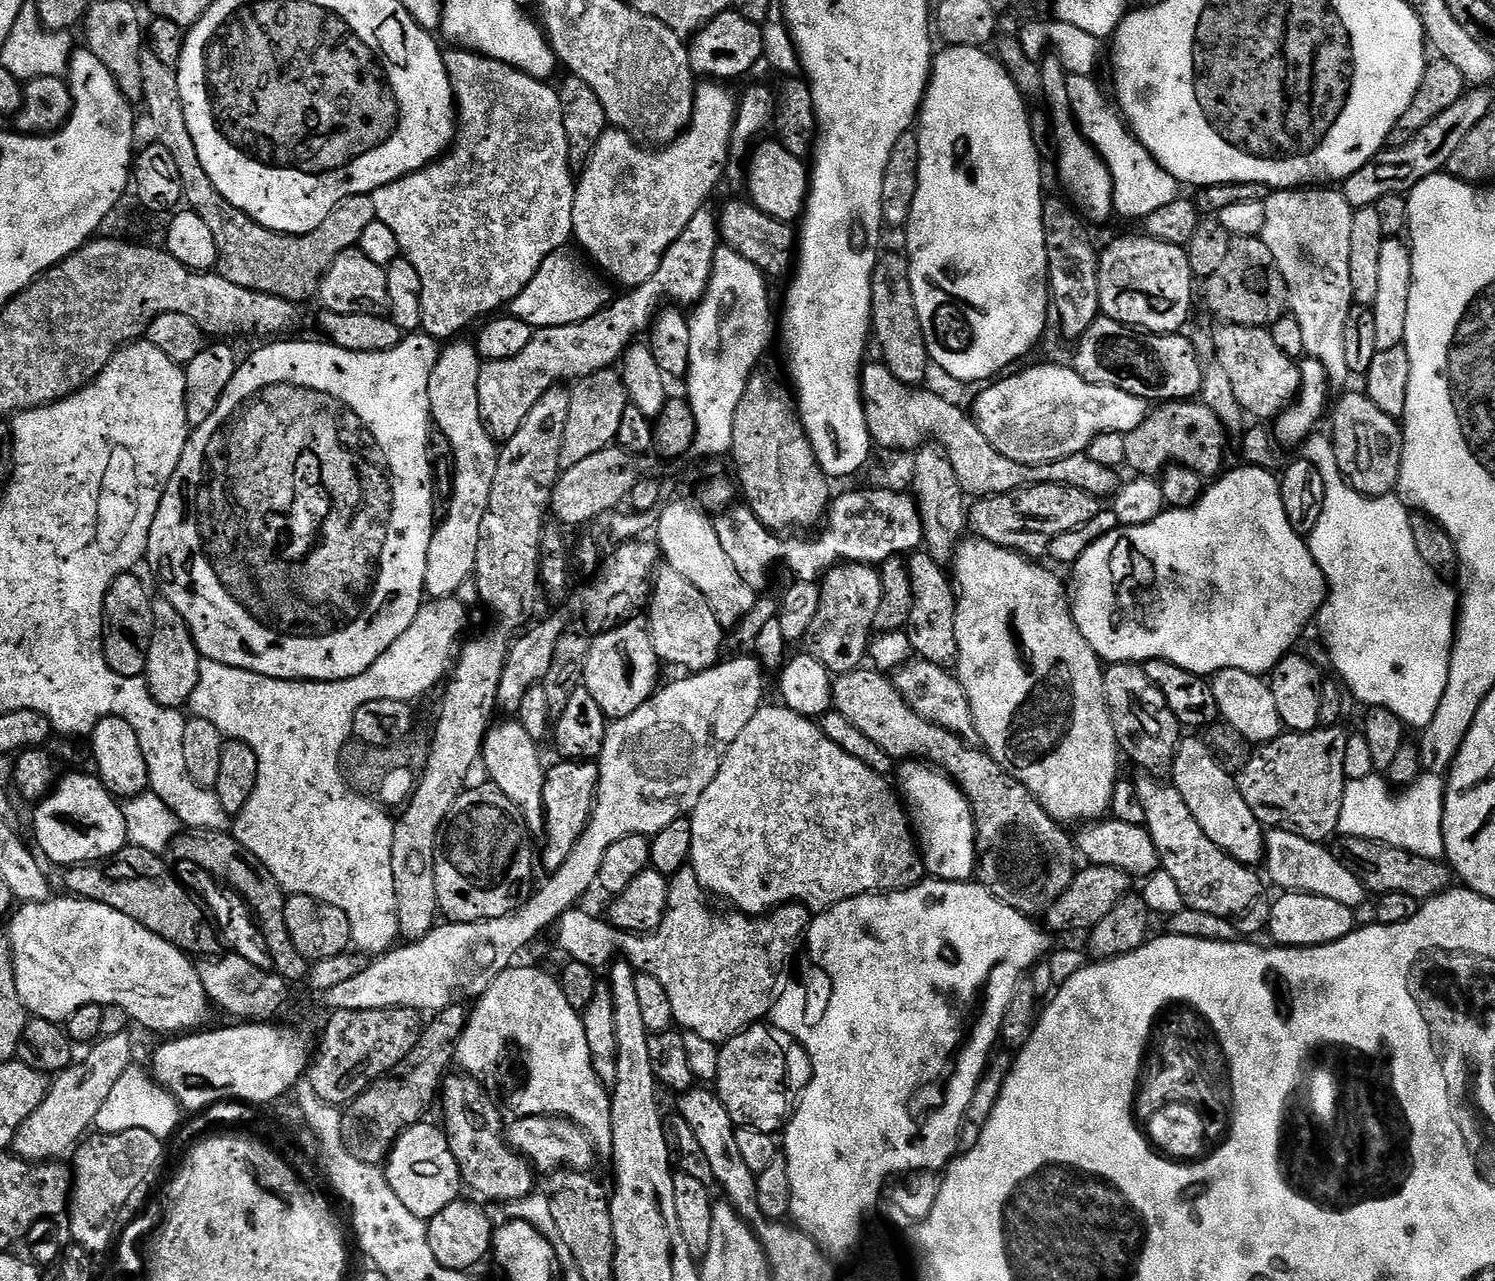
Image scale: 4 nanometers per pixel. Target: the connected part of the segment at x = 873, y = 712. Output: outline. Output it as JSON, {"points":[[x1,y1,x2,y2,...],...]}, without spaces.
{"points":[[861,666,852,672,841,672,832,682,832,706,835,712,847,718,870,742,882,746,886,754,896,762,918,760,931,764,933,768,944,773,960,787,960,792,968,799,972,807,972,817,976,823,976,876,981,886,1006,906,1025,914,1043,913,1070,886,1078,871,1078,849,1071,835,1067,836,1065,825,1060,824,994,758,969,741,963,740,958,734,914,714,910,706,896,690,896,685,885,673,877,672,871,666]]}

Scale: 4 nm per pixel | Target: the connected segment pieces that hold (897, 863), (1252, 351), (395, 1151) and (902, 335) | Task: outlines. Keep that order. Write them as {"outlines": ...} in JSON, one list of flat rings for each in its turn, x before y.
{"outlines":[[[783,706,768,707,759,708,754,714,754,718,750,718,750,722,746,722,742,734,738,734,738,738,734,738,730,750,726,750,726,754,722,758,722,766,718,766,718,774,714,774,714,782,710,782,710,786,706,786,706,794,702,794,702,798,698,798,698,806,694,806,694,810,690,814,692,822,690,866,694,870,698,882,704,887,705,893,729,900,732,903,729,905,735,911,742,912,746,916,762,916,774,908,779,908,781,904,790,903,804,904,813,913,821,914,834,907,835,904,841,904,850,898,885,892,900,892,904,888,913,888,915,884,925,879,924,858,916,843,907,811,901,797,894,791,893,785,885,777,870,770,870,766,858,762,858,758,850,758,850,754,846,754,846,750,842,750,837,744,830,742,830,738,826,738,826,734,820,729,819,723,815,719,800,716,797,712,791,712,789,708]],[[1221,323,1219,327,1220,329,1215,329,1212,332,1216,361,1222,366,1222,370,1226,370,1226,374,1230,374,1230,386,1234,386,1234,398,1238,398,1238,402,1249,417,1257,416,1260,419,1257,421,1260,422,1271,421,1279,416,1284,409,1289,408,1300,392,1299,363,1290,359,1286,354,1282,354,1282,349,1275,344,1268,328,1251,328,1250,326,1226,323]],[[428,1123,415,1124,396,1139,383,1169,384,1176,388,1179,391,1190,398,1194,399,1201,410,1213,427,1222,462,1196,458,1162,450,1150,448,1135,443,1127,436,1125,435,1128]],[[885,251,876,261,876,269,872,275,872,336,874,344,880,347,879,359,888,367,890,374,903,384,920,386,928,376,930,361,928,347,922,330,922,322,918,318,918,306,914,306,914,286,910,286,910,266,907,255]]]}

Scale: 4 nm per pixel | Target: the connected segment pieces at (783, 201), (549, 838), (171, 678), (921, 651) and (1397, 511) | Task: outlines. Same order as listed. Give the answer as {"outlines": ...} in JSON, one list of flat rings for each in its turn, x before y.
{"outlines":[[[775,138,759,144,755,145,746,164,747,199,751,200,754,206,758,206,762,214,770,214,770,218,787,224,799,221,808,203,809,165,794,158,794,154,790,154,790,150,786,150,786,146,782,146]],[[564,760,547,769,544,774,544,868,551,874,566,862,570,850,578,842,578,838,588,825,592,816,592,806,596,802,596,787,600,781,600,770,595,763]],[[157,599,152,606,152,631,142,677,148,684,152,700,167,708,183,709,192,699,194,686,198,686,201,659,200,652,178,610,174,610,168,600]],[[917,550,907,557,909,576,912,579,913,604,906,631,913,653,926,662,934,662,942,669,955,665,958,646,954,634,956,597,953,581,946,573,945,565,934,562,926,550]],[[1313,434,1304,441,1302,445,1303,459,1308,460,1316,466,1322,474,1322,482,1326,486,1326,502,1322,506,1322,518,1318,518,1318,526,1306,537,1308,548,1314,554,1318,566,1324,571,1326,581,1326,595,1324,604,1318,609,1318,624,1320,620,1320,636,1324,639,1324,648,1328,651,1328,656,1332,659,1332,664,1336,667,1335,675,1342,681,1343,687,1348,688,1364,703,1368,708,1385,708,1394,714,1409,729,1422,730,1434,718,1434,710,1438,710,1438,702,1442,702,1442,694,1446,694,1446,682,1450,674,1450,658,1452,657,1452,642,1456,635,1458,623,1458,592,1452,589,1447,579,1437,576,1436,571,1426,562,1422,562,1418,554,1418,546,1414,542,1414,530,1412,522,1413,513,1401,502,1396,494,1390,496,1363,496,1356,492,1346,483,1343,474,1338,466,1338,458,1334,454,1331,435]]]}

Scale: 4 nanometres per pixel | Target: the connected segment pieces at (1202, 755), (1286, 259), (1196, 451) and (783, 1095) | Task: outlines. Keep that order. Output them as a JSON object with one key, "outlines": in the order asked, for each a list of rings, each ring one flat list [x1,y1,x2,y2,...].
{"outlines":[[[1181,739,1180,745,1176,747,1170,780,1182,794,1186,806,1190,806,1190,814,1194,814,1198,826,1206,830,1206,838,1210,838,1214,846,1233,856,1239,864,1256,866,1264,860,1265,829,1258,818,1254,818,1254,810,1246,806,1246,798,1242,798,1236,776,1227,772,1213,756,1208,755,1203,739]],[[1308,186,1303,190,1273,191,1268,199,1263,201,1263,206,1266,210,1266,222,1264,223,1262,238,1266,242,1266,246,1270,246,1270,254,1274,254,1274,262,1278,262,1278,270,1282,270,1282,278,1286,278,1290,312,1291,315,1298,318,1298,326,1302,326,1302,342,1304,343,1305,353,1311,359,1322,362,1322,366,1326,366,1326,374,1329,381,1333,385,1336,385,1344,384,1350,379,1350,373,1346,366,1346,318,1350,314,1350,310,1354,307,1352,287,1350,286,1350,222,1352,221,1354,210,1350,206,1350,202,1346,202,1343,191,1336,190,1336,192,1331,192,1328,188,1331,187]],[[1164,402,1149,411,1142,426,1124,433,1124,464,1132,467,1133,473,1153,478,1159,477,1170,464,1188,466,1200,476,1216,478,1225,467,1224,451,1228,448,1228,439,1229,433,1218,414,1214,414,1214,410,1210,410,1203,402]],[[763,1023,753,1024,751,1028,746,1028,734,1038,730,1038,720,1048,718,1074,714,1081,715,1091,726,1106,733,1124,769,1134,779,1133,790,1116,788,1088,784,1085,784,1079,788,1076,788,1060,784,1057,783,1046,775,1038,777,1039,773,1029]]]}

